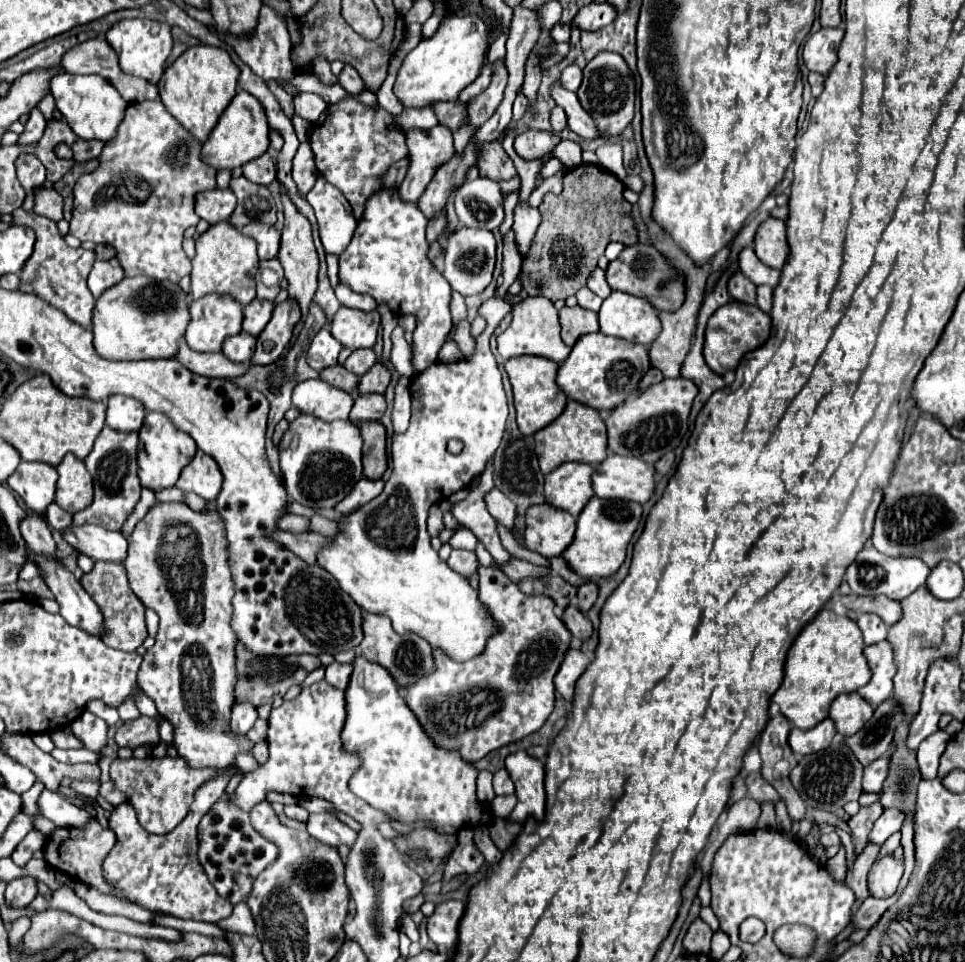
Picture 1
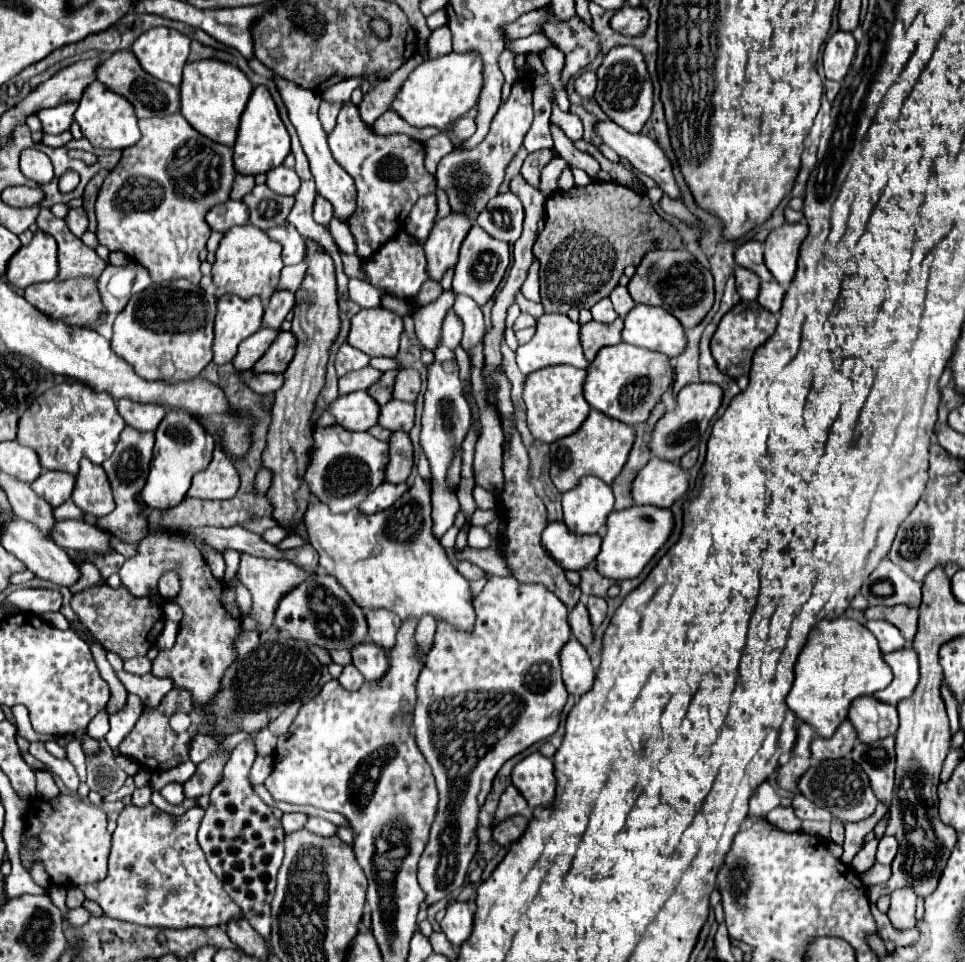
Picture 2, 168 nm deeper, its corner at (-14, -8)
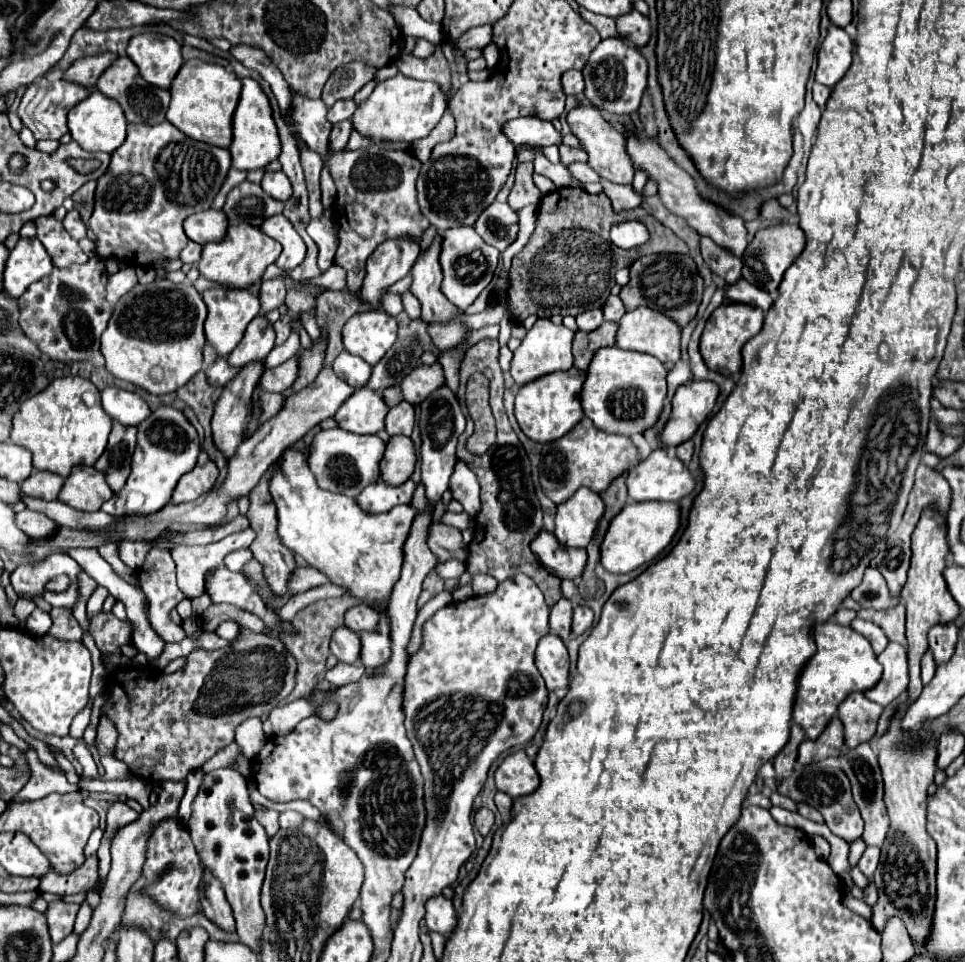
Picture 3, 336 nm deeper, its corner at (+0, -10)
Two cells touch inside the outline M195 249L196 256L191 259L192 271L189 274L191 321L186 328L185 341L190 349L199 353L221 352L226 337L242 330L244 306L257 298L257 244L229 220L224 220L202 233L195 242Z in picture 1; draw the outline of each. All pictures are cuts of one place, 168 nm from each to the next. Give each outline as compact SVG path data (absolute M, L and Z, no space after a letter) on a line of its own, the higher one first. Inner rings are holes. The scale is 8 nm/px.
M229 220L211 225L195 242L196 256L191 259L192 271L190 299L196 300L210 293L228 294L242 306L257 298L255 275L259 270L259 257L255 239L243 234Z
M210 293L189 304L190 324L186 328L185 341L190 349L199 353L221 352L226 337L242 330L244 306L228 294Z

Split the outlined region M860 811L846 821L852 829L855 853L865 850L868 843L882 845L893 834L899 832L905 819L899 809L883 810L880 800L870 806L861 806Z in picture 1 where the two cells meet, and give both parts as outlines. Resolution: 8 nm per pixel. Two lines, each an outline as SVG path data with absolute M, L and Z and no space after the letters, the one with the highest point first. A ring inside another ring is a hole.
M880 800L870 806L861 806L860 811L846 821L848 827L852 829L852 841L855 845L855 853L858 855L867 847L867 836L874 826L874 822L883 813Z
M899 809L883 810L867 836L867 844L882 845L893 834L899 832L905 817Z

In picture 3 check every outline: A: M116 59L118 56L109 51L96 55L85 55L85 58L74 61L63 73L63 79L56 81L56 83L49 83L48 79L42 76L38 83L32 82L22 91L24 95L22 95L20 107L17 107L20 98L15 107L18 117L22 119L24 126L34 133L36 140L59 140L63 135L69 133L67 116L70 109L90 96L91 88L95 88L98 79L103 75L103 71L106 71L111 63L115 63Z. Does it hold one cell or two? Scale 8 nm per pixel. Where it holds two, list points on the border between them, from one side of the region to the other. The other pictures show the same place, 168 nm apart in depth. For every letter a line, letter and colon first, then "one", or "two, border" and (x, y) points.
A: two, border (63, 79), (72, 80), (90, 88)

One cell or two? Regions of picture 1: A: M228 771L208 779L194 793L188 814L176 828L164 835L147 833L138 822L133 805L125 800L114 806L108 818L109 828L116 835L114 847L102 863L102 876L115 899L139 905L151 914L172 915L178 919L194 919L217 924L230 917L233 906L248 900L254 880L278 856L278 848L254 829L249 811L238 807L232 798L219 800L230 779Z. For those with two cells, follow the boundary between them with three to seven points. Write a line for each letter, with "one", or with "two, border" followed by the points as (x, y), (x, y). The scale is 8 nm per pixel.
A: two, border (218, 801), (198, 821), (196, 829), (196, 855), (209, 882), (217, 893), (232, 906)

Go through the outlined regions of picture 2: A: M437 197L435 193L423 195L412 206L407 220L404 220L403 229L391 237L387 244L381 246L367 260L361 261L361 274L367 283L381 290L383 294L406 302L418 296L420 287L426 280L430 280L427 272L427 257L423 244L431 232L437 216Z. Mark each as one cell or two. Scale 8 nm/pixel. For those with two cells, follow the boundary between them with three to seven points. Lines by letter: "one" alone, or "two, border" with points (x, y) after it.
A: two, border (404, 228), (415, 242), (422, 244)

